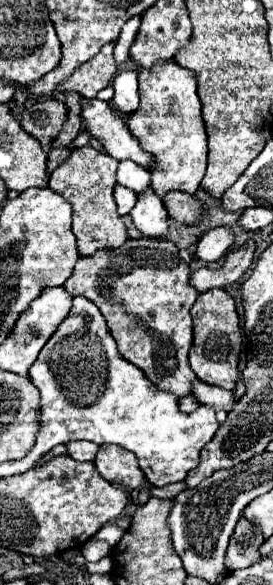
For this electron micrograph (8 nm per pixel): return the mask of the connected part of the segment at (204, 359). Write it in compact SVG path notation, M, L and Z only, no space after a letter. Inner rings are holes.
M220 288L202 292L198 294L190 314L194 320L194 346L188 354L192 372L206 384L234 390L238 380L238 354L242 346L242 336L240 336L240 320L236 314L236 304L232 296Z

